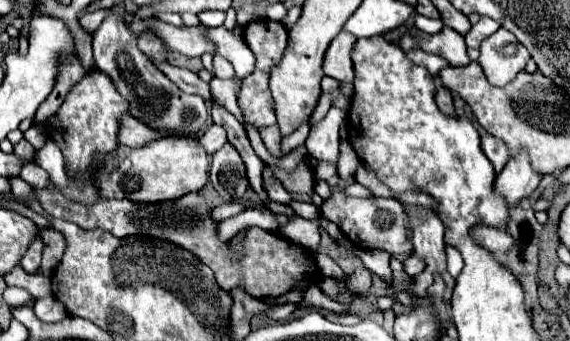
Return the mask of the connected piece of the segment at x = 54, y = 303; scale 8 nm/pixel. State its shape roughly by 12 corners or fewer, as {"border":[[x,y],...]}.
{"border":[[54,296],[35,300],[33,310],[42,322],[60,322],[64,304]]}

